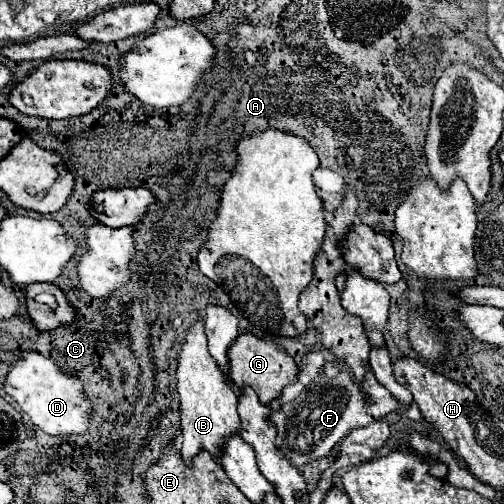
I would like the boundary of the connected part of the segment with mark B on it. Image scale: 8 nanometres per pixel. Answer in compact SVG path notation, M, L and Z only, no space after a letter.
M198 318L190 324L190 330L186 332L186 338L178 350L178 368L176 368L176 390L180 396L180 426L182 426L182 456L190 464L192 456L200 448L208 450L218 458L220 446L226 436L238 434L240 418L236 412L238 396L224 378L222 368L208 356L206 348L206 332L204 322Z

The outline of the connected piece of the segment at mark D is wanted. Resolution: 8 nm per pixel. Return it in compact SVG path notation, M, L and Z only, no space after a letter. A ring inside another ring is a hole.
M24 352L16 362L10 364L4 390L30 418L30 422L46 434L84 434L84 430L88 430L90 400L82 394L80 380L62 372L56 362L38 352Z

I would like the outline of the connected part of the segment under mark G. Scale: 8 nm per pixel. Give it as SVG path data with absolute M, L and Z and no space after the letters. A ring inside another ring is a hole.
M240 334L228 348L228 374L230 380L240 388L240 386L252 386L254 392L258 394L260 400L264 400L264 404L268 404L270 400L278 398L282 388L290 382L296 382L296 374L298 374L298 366L292 360L290 354L286 354L284 348L260 340L252 334Z

